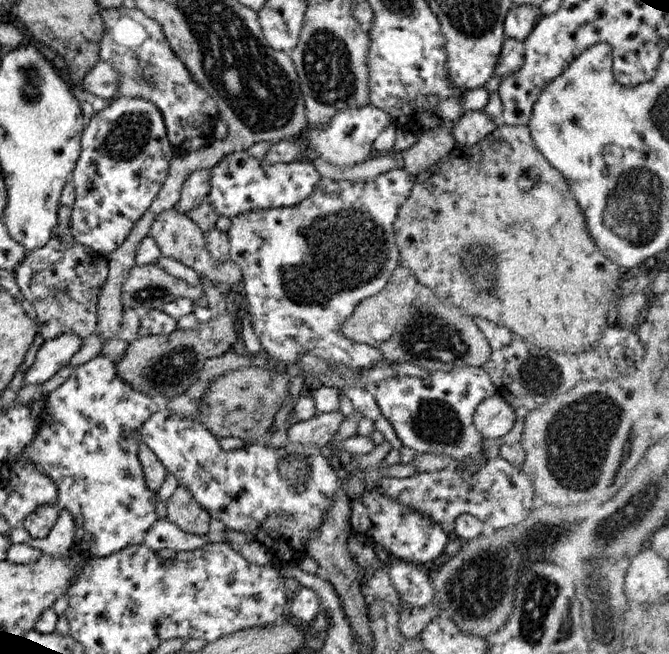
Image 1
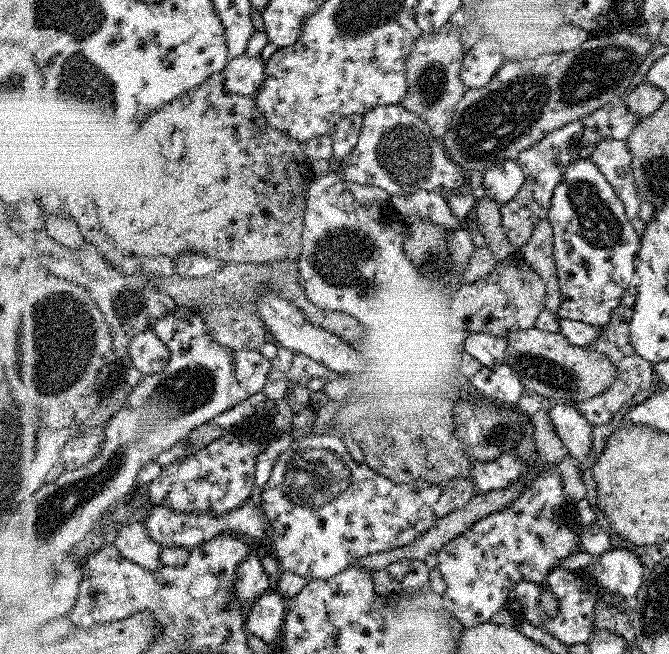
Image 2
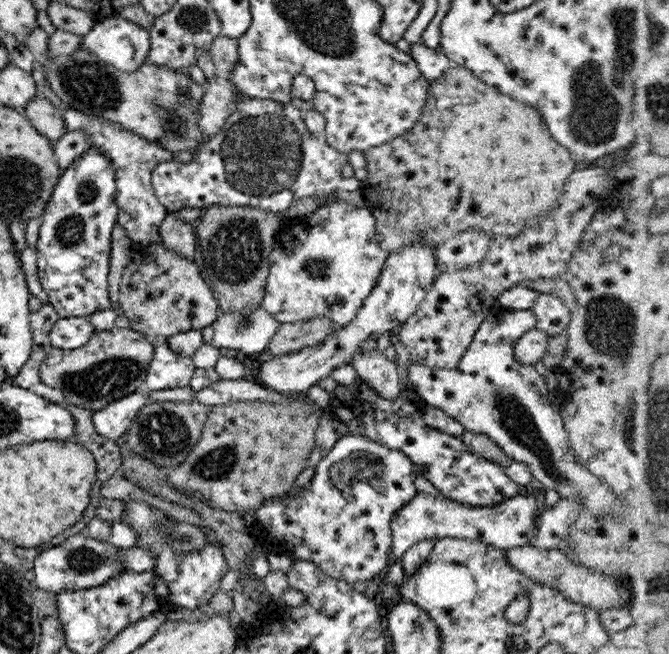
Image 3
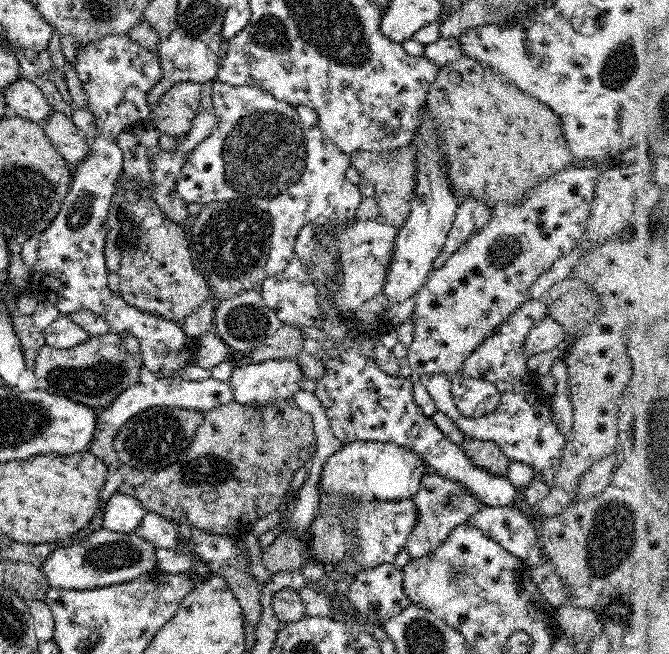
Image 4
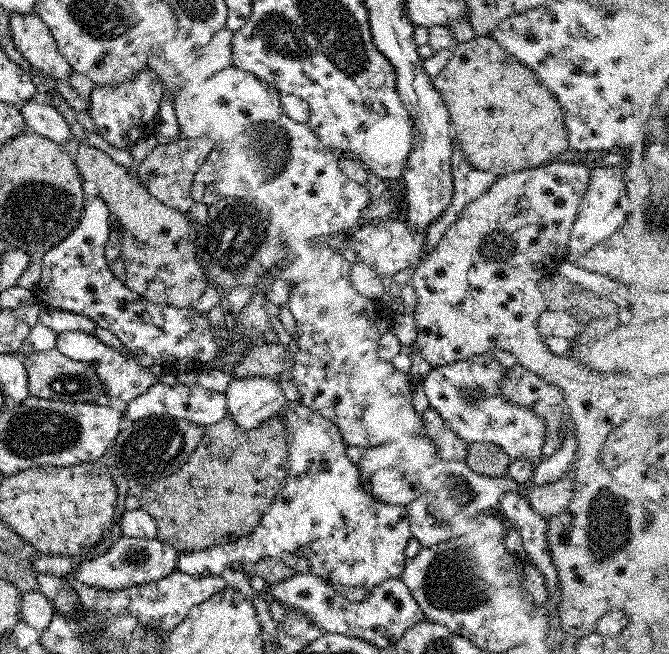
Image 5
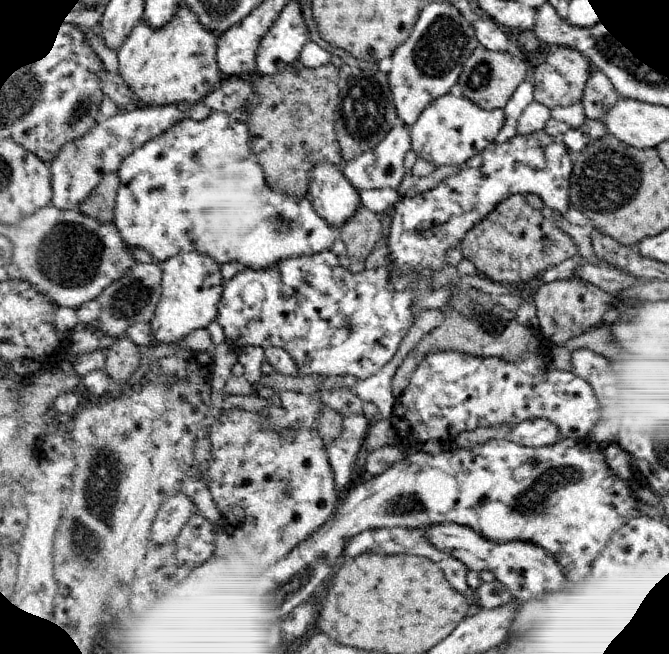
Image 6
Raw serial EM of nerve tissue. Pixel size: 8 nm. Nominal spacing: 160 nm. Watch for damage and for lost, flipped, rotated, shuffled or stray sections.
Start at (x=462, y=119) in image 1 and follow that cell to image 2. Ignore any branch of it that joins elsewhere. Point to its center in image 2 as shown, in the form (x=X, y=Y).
(x=245, y=74)

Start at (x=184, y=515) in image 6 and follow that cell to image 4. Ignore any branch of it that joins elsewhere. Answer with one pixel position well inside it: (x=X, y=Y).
(x=547, y=335)

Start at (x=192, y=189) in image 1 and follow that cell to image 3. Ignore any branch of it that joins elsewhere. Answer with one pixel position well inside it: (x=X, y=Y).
(x=139, y=211)

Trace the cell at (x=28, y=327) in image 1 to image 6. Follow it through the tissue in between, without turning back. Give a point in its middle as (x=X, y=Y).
(x=368, y=7)

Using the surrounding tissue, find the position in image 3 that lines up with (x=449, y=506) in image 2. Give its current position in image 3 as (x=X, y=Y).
(x=219, y=506)

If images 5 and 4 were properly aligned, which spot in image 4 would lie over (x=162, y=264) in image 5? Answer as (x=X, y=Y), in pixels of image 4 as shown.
(x=158, y=258)

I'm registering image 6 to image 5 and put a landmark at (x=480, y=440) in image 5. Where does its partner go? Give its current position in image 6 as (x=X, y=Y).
(x=147, y=364)

